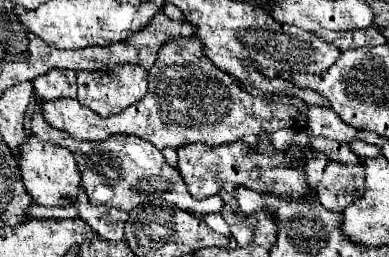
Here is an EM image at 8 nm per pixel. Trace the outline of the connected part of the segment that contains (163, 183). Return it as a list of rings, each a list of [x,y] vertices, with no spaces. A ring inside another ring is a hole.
[[[36,100],[36,106],[32,110],[32,132],[40,140],[60,144],[74,154],[76,164],[80,166],[80,172],[82,172],[82,186],[86,188],[86,196],[90,204],[94,206],[104,204],[104,206],[112,206],[120,210],[132,210],[138,204],[160,198],[200,218],[212,212],[220,212],[222,209],[224,201],[219,195],[196,200],[192,194],[188,194],[188,188],[180,172],[174,166],[170,166],[166,158],[162,156],[162,152],[158,148],[152,148],[148,140],[140,140],[138,136],[110,136],[108,140],[100,140],[100,142],[72,140],[68,132],[56,132],[54,128],[48,128],[48,122],[44,120],[44,116],[40,116],[40,104],[42,100]]]

